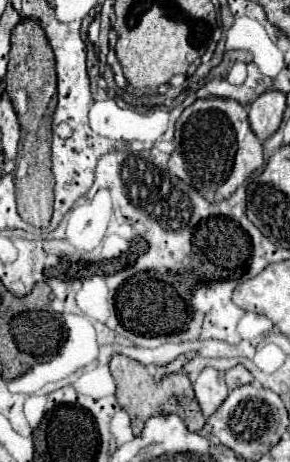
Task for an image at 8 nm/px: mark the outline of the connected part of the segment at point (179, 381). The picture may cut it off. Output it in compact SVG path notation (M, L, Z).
M114 355L112 361L110 361L110 371L112 371L112 377L116 379L116 397L118 397L118 403L122 405L122 409L130 415L132 419L132 431L134 435L140 435L140 431L144 429L144 423L148 417L154 417L154 415L180 415L184 419L184 423L188 425L190 431L200 431L206 423L200 407L198 407L198 401L194 397L194 391L192 391L192 383L188 379L188 375L184 373L174 373L162 381L154 381L152 377L152 371L134 361L134 359L128 359L124 355Z

